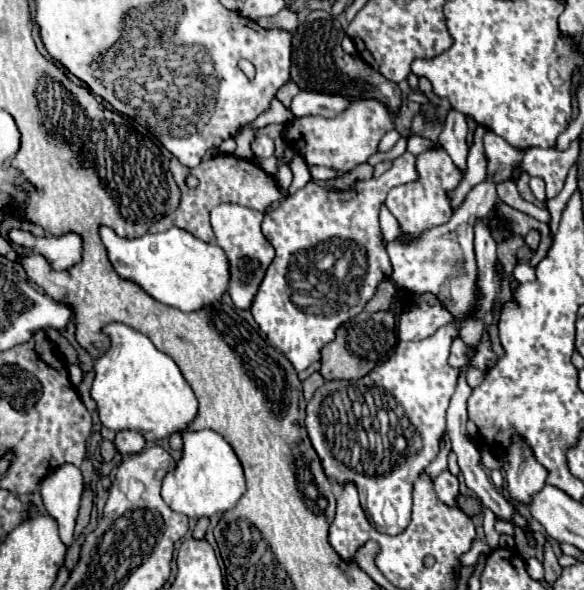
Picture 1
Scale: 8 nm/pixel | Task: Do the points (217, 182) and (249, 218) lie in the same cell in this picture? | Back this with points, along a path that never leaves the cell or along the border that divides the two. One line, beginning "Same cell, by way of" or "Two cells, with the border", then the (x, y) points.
Two cells, with the border (215, 243), (215, 235), (209, 220), (210, 211), (214, 207), (224, 203), (235, 202), (235, 204), (243, 205), (250, 209), (265, 212)

